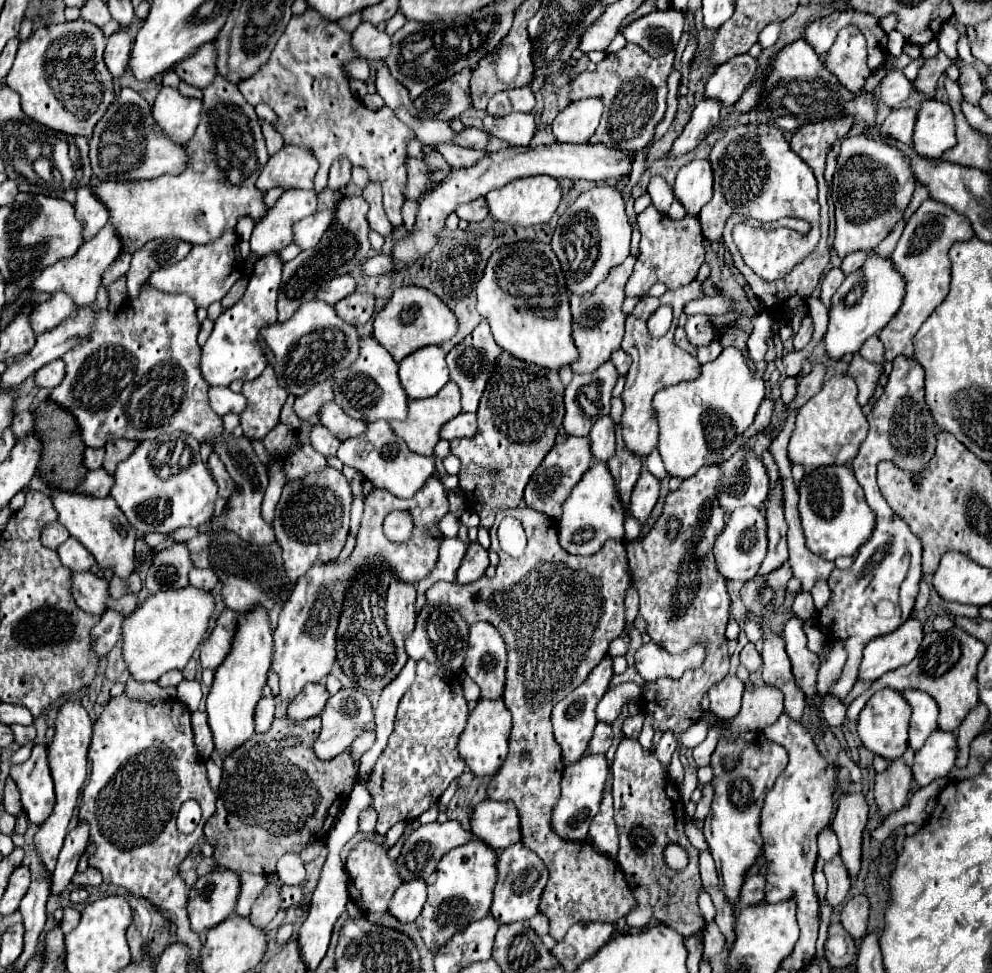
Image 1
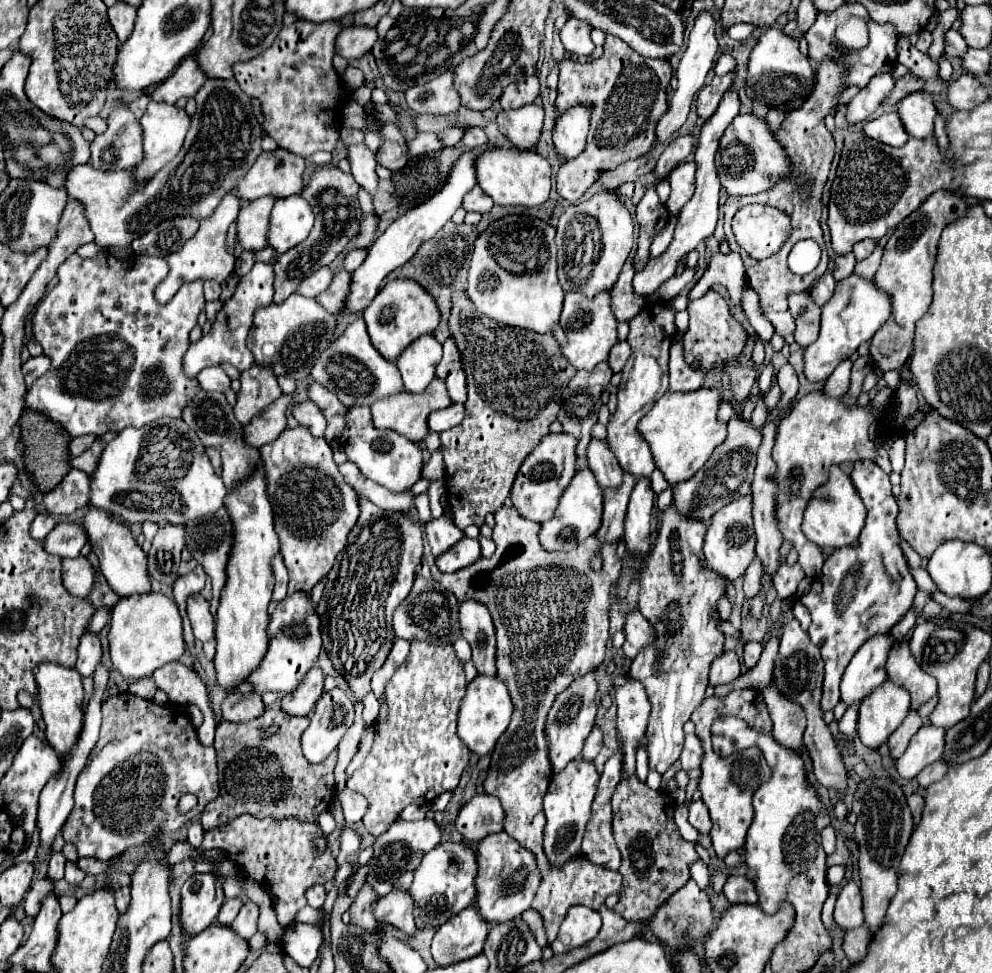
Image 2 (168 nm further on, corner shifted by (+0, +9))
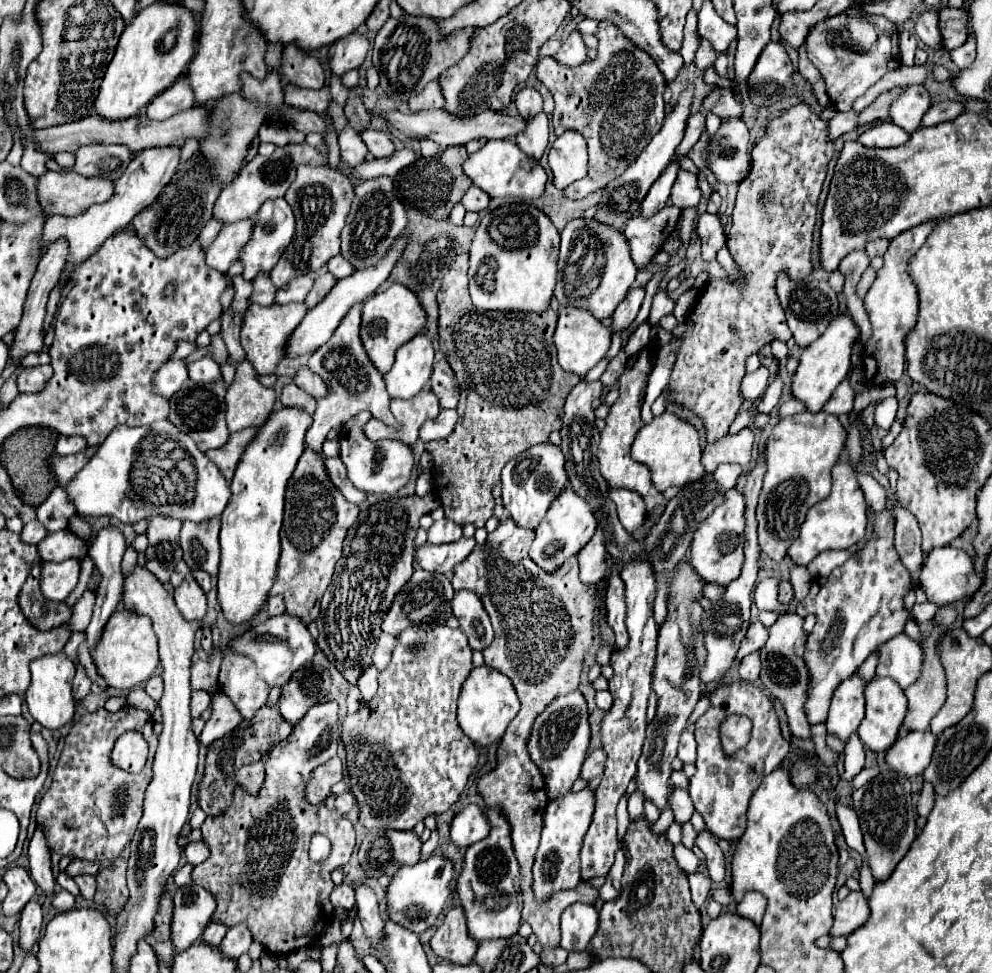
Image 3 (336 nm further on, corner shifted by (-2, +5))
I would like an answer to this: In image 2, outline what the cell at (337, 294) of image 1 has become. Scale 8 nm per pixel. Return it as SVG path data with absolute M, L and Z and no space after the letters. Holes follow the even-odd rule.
M321 268L321 270L313 272L309 278L305 278L305 280L301 282L301 286L297 288L297 294L315 298L317 294L321 294L321 292L329 286L331 278L333 278L333 272L331 272L329 268Z

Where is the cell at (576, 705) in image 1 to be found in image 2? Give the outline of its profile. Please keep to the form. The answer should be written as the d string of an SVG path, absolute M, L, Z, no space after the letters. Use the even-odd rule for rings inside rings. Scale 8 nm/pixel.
M589 672L581 678L577 678L567 690L563 690L549 714L547 714L547 722L545 722L545 738L549 744L549 760L553 766L553 772L561 772L571 760L581 756L585 738L589 736L593 724L595 724L595 714L597 714L597 704L595 704L595 694L597 694L597 680L595 680L595 672Z

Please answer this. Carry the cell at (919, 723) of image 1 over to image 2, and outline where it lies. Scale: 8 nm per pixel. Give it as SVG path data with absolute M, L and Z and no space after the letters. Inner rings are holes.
M907 640L893 646L885 670L895 684L909 690L913 708L919 708L921 704L925 704L929 698L937 694L937 682L929 674L925 674L925 670L917 664L917 660L909 650Z

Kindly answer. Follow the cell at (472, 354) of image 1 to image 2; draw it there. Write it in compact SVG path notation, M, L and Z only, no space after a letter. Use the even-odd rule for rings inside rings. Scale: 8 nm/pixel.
M447 340L443 344L443 358L437 364L435 376L445 382L451 402L465 402L467 400L465 372L461 368L461 356L459 356L459 350L453 344L453 340Z

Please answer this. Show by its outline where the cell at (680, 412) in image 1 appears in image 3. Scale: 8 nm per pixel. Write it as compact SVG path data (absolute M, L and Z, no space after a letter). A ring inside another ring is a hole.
M663 412L661 416L655 416L649 424L645 424L631 446L631 456L651 470L653 484L659 492L667 490L669 486L685 486L691 480L703 478L705 466L701 462L701 454L703 450L695 426L671 412Z

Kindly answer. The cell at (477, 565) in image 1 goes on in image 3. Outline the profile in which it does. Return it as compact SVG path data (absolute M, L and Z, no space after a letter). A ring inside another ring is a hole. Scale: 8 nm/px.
M461 538L459 542L443 544L443 546L431 546L425 544L423 548L417 548L417 564L427 572L449 572L457 564L461 564L477 546L475 538Z

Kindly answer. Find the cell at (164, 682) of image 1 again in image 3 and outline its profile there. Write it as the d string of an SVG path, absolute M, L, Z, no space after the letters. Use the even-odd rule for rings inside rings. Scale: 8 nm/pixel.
M153 676L147 680L147 686L145 686L145 692L149 694L149 698L153 698L155 702L159 702L161 694L163 694L163 678L161 676Z

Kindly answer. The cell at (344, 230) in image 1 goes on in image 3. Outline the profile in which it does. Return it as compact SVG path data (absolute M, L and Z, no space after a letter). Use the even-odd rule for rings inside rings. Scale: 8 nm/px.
M299 166L295 182L285 194L285 200L289 202L297 220L297 232L291 240L291 246L287 246L287 250L283 252L283 258L271 270L275 288L283 288L287 282L303 274L317 272L341 252L341 230L345 226L353 198L353 184L343 172L329 166Z

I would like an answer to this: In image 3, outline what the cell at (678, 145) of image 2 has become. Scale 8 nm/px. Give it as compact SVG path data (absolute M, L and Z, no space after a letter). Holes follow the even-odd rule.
M671 162L661 172L661 176L653 182L651 190L647 192L647 196L645 196L643 204L641 204L641 214L643 216L651 216L651 214L659 212L665 206L665 202L667 202L667 198L671 194L671 186L673 186L673 182L677 178L677 172L679 172L679 164L677 162Z

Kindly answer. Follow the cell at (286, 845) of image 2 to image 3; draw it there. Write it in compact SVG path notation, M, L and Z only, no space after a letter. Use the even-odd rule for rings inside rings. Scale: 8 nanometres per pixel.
M335 700L315 704L313 708L309 708L305 718L295 726L291 738L275 746L273 752L269 754L267 778L259 796L249 796L243 794L243 790L235 790L231 808L227 808L221 814L221 818L207 818L201 826L201 838L207 844L211 856L203 864L195 866L193 882L203 886L215 896L217 910L213 914L213 920L223 922L225 926L235 926L237 922L247 924L253 938L259 940L269 954L287 954L297 948L319 942L319 936L333 918L329 894L335 884L331 880L331 870L341 868L343 864L349 862L349 856L355 846L355 830L345 814L329 812L325 806L307 806L307 802L303 802L301 792L309 778L309 772L337 754L339 740L341 740L339 704ZM315 832L325 834L333 844L331 856L323 866L311 864L307 860L309 840Z

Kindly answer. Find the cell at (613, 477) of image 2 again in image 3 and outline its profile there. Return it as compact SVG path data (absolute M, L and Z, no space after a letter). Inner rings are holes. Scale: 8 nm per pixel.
M609 488L609 498L617 504L617 514L627 532L635 532L643 526L647 518L647 510L643 504L643 498L627 488Z

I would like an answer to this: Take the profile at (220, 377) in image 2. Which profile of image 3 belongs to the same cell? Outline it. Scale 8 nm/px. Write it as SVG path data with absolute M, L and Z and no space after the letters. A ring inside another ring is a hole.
M205 356L197 362L191 362L189 364L189 378L193 382L219 382L223 376L221 376L221 366L211 358L211 356Z

